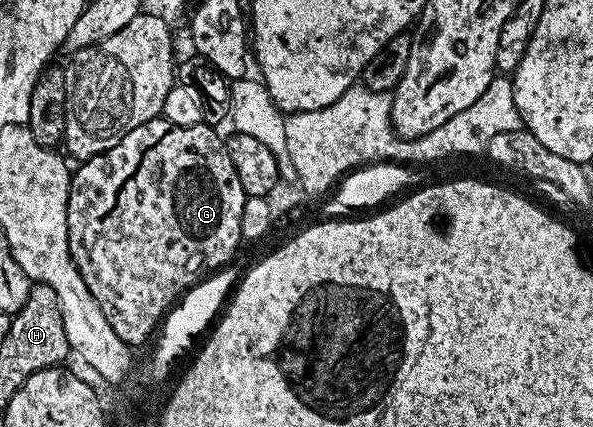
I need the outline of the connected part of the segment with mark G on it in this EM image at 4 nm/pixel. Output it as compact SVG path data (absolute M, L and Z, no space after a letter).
M165 118L149 120L144 126L136 126L116 146L112 146L107 152L101 152L90 160L81 161L73 169L70 178L70 193L68 194L68 242L70 243L70 257L74 259L74 265L80 270L92 298L104 310L104 318L108 318L108 326L116 330L116 335L129 346L142 344L146 339L153 337L159 331L160 325L172 305L187 290L199 283L207 274L229 265L230 260L237 250L238 244L243 243L240 230L240 214L244 214L244 202L246 191L240 186L240 178L236 178L236 166L232 166L232 158L226 149L226 141L220 135L219 129L208 124L196 126L176 126Z

